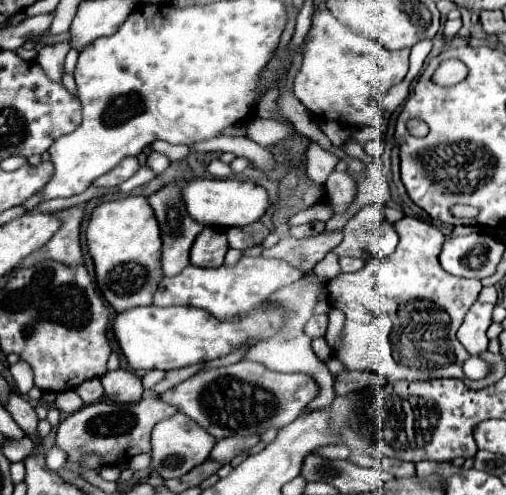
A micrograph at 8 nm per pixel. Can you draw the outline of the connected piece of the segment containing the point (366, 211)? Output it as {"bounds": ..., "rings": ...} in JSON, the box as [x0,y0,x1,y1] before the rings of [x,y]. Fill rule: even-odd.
{"bounds":[333,203,397,257],"rings":[[[369,203],[343,227],[345,237],[333,249],[337,257],[387,257],[397,247],[397,233],[387,223],[383,207]]]}

